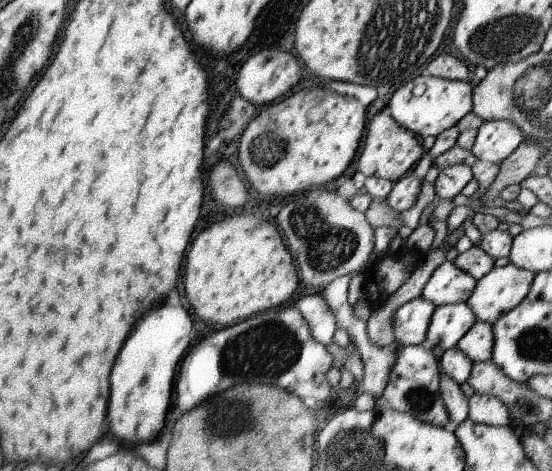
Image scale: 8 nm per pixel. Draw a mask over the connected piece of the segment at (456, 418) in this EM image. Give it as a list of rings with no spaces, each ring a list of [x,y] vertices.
[[[439,366],[439,386],[443,402],[449,414],[447,429],[454,430],[461,422],[468,418],[468,398],[461,387],[453,378],[445,374],[445,370]]]

